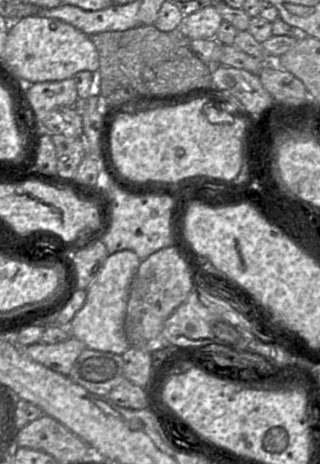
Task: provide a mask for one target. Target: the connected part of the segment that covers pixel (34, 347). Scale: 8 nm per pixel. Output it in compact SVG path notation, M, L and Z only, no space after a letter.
M70 336L67 340L56 344L35 343L21 348L33 361L68 376L76 359L87 347L77 338Z

